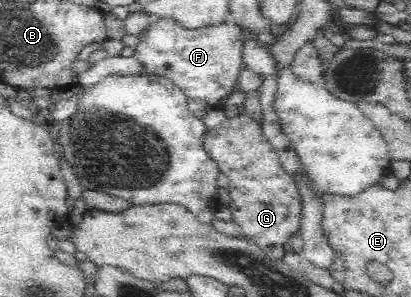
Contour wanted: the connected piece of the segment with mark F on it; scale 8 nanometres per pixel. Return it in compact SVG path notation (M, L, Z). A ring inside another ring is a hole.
M159 19L151 22L139 38L134 57L141 62L146 72L171 79L185 93L189 111L201 119L221 107L223 98L234 90L244 66L247 39L243 35L243 28L235 22L187 29L176 20Z

